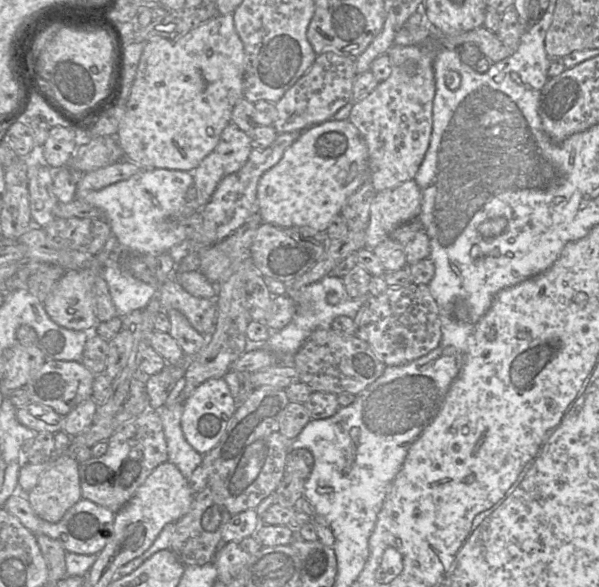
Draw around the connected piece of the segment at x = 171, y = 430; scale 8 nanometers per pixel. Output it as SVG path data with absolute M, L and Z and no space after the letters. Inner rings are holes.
M175 403L170 406L164 404L154 411L162 420L168 461L173 463L189 481L193 471L202 464L204 455L197 452L184 437L181 427L183 404Z

